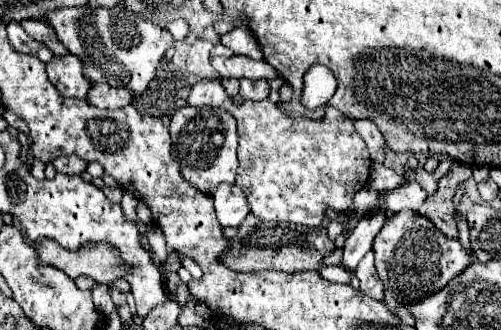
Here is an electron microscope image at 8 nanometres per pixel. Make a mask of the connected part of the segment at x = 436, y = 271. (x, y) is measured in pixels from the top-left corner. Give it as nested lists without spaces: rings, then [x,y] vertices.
[[[400,210],[388,214],[384,228],[376,234],[374,246],[376,270],[386,290],[386,306],[394,312],[406,302],[424,298],[444,288],[454,276],[458,276],[468,264],[470,254],[454,238],[444,236],[428,218],[416,210]]]

